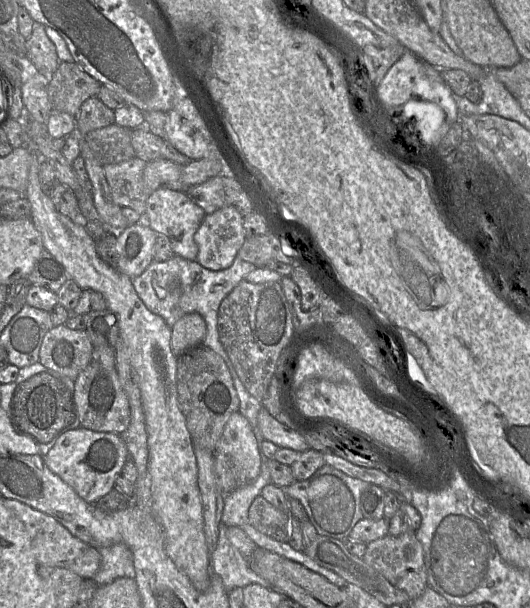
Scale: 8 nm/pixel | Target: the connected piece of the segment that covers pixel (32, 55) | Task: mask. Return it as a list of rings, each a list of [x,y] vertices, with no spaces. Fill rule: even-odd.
[[[34,22],[32,34],[26,39],[26,57],[44,77],[50,77],[60,63],[55,45],[48,38],[43,24]]]

